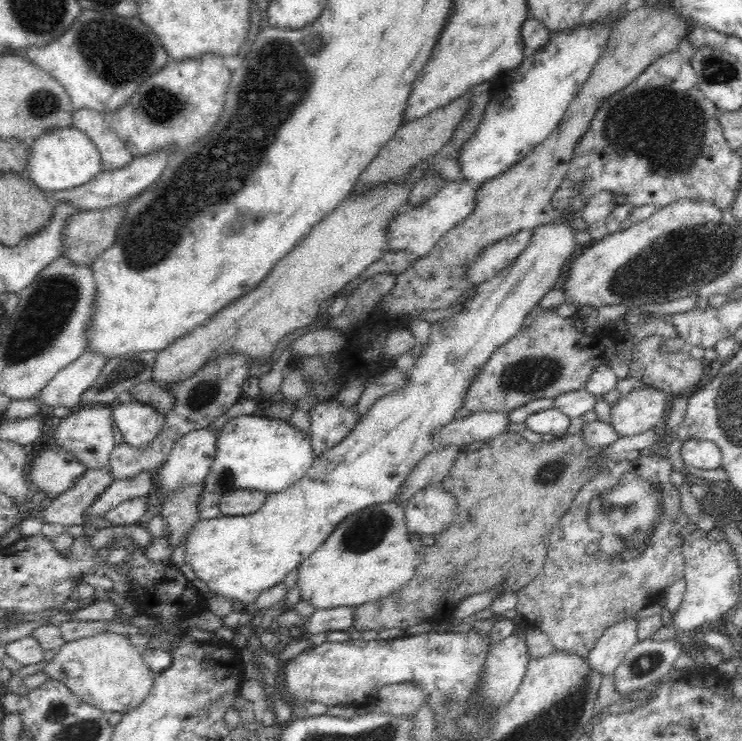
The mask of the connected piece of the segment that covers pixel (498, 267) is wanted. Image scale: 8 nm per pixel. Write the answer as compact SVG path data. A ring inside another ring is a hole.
M521 230L491 244L467 268L471 284L479 285L503 271L531 242L533 230Z

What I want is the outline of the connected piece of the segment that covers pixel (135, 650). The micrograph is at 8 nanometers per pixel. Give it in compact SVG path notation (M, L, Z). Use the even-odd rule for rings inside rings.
M112 631L65 642L42 672L66 685L80 700L106 713L130 712L142 704L154 684L154 672L143 661L143 650L133 645L128 637ZM68 662L80 662L82 674L77 678L68 676L68 672L64 672Z

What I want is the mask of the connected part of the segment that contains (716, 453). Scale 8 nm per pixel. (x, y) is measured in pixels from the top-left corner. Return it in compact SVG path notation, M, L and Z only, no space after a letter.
M686 440L680 452L684 463L696 469L712 470L721 467L720 449L712 441Z

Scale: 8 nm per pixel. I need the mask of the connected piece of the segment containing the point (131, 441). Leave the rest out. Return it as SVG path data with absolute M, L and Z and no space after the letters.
M134 401L130 404L117 403L111 412L114 425L122 434L122 443L134 449L152 444L163 431L165 416L148 404Z

